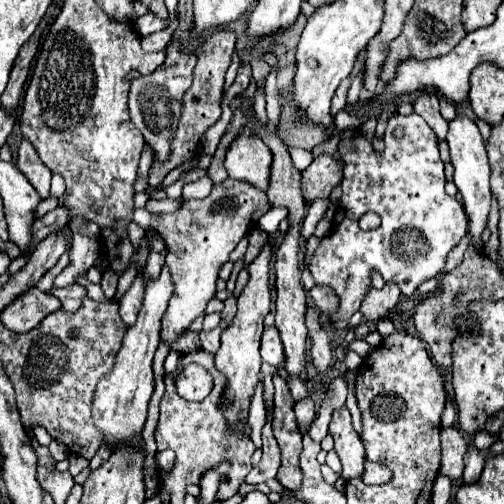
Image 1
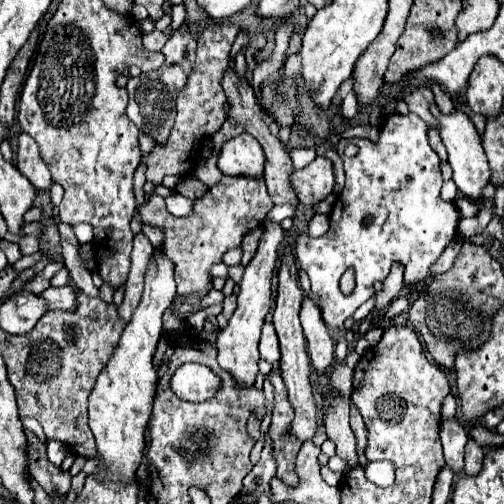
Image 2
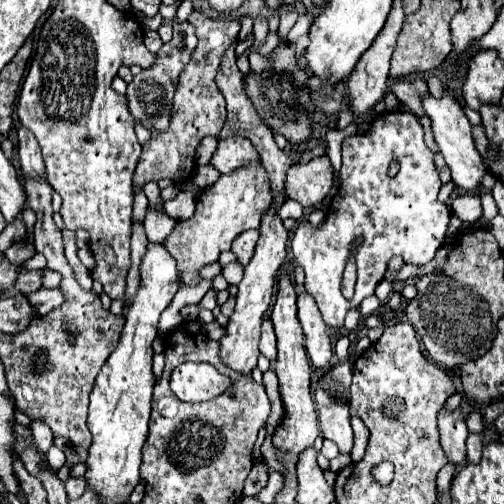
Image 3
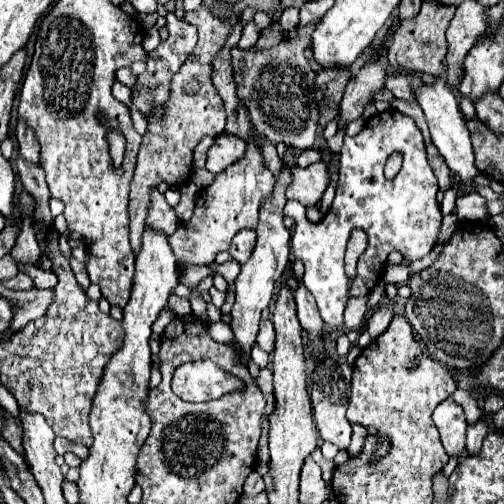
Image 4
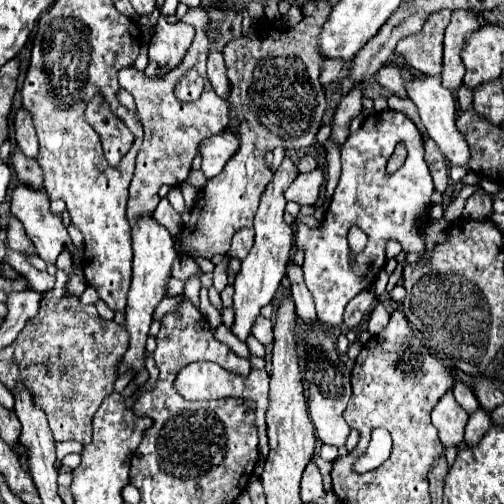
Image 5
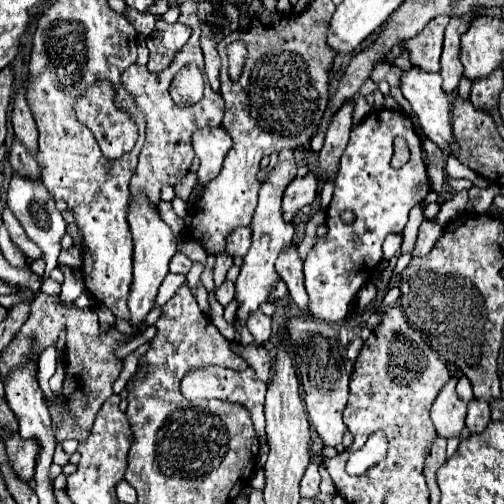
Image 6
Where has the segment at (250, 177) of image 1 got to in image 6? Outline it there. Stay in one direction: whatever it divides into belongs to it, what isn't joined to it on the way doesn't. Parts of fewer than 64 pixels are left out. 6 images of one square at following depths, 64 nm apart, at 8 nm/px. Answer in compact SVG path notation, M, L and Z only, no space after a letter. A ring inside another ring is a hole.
M204 128L194 134L192 146L196 156L200 158L198 178L200 178L200 184L204 186L208 180L220 174L224 156L232 148L232 138L228 136L228 132L224 132L224 128L214 128L214 130Z

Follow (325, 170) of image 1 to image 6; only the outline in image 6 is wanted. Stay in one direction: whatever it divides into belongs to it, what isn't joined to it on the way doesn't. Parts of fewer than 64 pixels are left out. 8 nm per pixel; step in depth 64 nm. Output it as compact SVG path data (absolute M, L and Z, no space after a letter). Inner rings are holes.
M306 174L302 178L294 178L286 192L284 192L284 200L282 200L282 214L286 222L293 222L294 214L306 206L312 204L316 198L316 190L318 190L318 176L316 174Z

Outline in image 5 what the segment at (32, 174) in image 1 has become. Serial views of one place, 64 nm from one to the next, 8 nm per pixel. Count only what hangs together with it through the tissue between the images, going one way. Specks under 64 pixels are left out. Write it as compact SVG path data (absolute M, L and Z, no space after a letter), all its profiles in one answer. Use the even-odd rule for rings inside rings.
M20 108L16 112L14 126L16 126L16 142L18 142L18 148L28 158L36 158L38 156L38 138L36 138L36 132L34 132L32 118L30 118L30 114L24 108Z

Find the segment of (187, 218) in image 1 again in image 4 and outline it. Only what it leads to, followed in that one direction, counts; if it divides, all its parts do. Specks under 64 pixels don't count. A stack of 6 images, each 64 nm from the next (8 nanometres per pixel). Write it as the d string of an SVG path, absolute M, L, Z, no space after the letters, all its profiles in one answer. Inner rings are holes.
M248 142L246 156L220 172L216 180L198 192L194 218L186 224L180 224L178 230L168 236L168 244L178 260L178 266L198 266L198 264L212 264L216 254L230 248L232 238L236 232L244 228L256 228L258 224L258 210L262 200L268 200L276 178L264 166L262 152L256 144Z

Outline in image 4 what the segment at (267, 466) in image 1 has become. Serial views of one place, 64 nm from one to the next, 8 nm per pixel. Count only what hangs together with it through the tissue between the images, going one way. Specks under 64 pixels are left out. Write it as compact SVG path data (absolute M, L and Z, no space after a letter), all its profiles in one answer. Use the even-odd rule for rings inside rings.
M252 470L250 476L244 482L244 494L246 496L256 496L262 490L264 490L264 478L256 470Z

